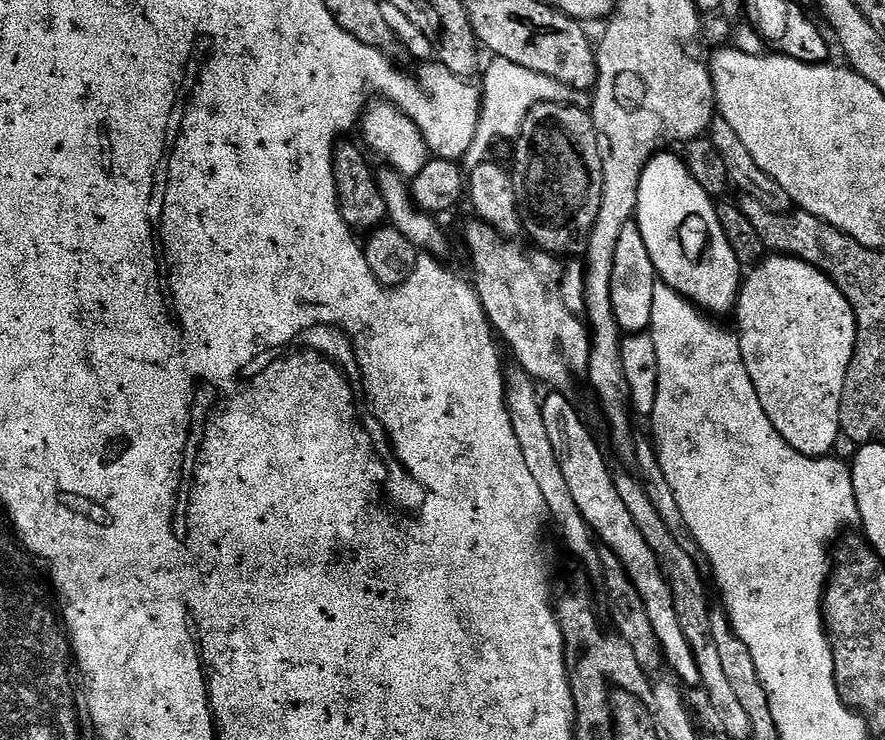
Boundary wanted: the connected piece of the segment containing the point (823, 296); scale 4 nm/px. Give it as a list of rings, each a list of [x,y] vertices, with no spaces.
[[[768,254],[749,272],[752,273],[743,277],[734,309],[734,328],[740,337],[746,374],[750,374],[750,382],[754,382],[754,390],[758,390],[758,402],[762,402],[762,410],[766,410],[766,418],[774,422],[774,430],[778,430],[798,454],[827,456],[842,435],[842,390],[856,349],[854,310],[828,275],[797,256]]]

